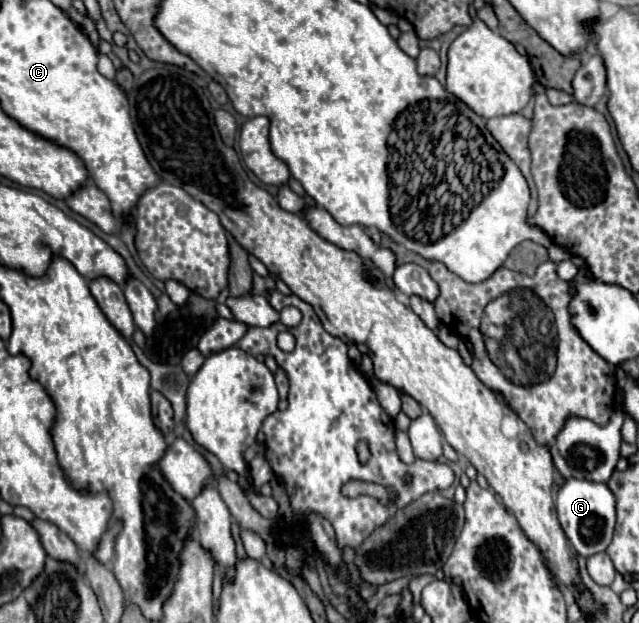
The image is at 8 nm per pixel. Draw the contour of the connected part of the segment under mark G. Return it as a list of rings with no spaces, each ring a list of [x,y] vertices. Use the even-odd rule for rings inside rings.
[[[568,478],[560,486],[554,504],[556,504],[556,512],[558,512],[562,530],[566,532],[572,548],[582,558],[604,552],[608,548],[608,544],[612,540],[612,532],[614,532],[614,522],[616,522],[614,494],[612,494],[612,490],[608,490],[608,484]]]

